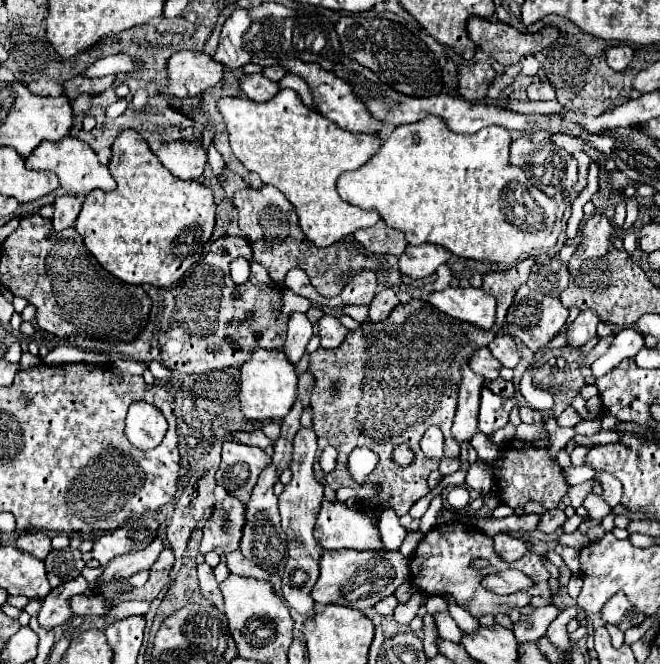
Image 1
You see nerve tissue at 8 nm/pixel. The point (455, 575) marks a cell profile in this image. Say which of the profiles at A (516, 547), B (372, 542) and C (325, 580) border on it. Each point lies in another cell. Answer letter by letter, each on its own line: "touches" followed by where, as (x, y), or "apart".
A: touches (503, 558)
B: apart
C: touches (409, 569)

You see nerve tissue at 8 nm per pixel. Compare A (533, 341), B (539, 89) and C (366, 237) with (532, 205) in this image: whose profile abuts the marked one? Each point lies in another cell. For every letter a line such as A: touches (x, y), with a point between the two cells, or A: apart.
A: apart
B: apart
C: touches (396, 229)

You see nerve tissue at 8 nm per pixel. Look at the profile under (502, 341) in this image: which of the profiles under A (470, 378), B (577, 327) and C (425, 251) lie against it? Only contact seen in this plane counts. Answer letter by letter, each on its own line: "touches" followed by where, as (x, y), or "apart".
A: apart
B: apart
C: apart

